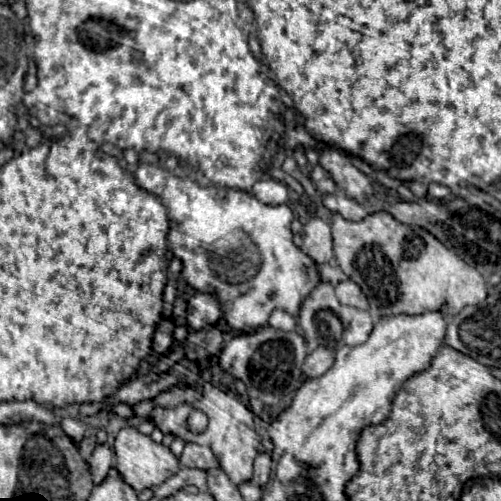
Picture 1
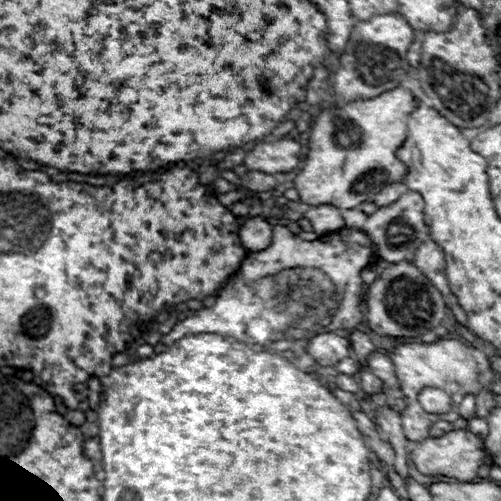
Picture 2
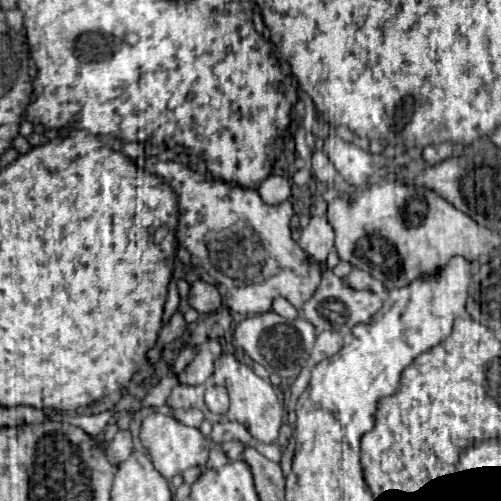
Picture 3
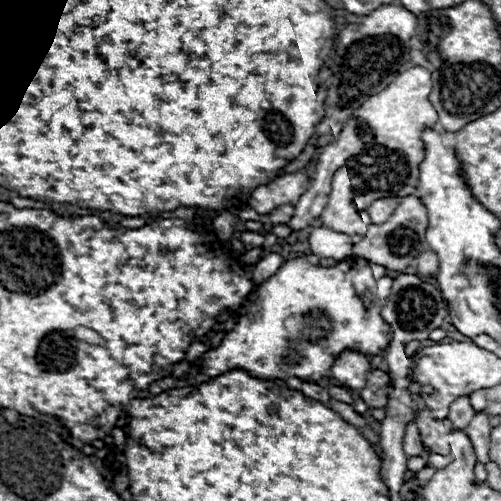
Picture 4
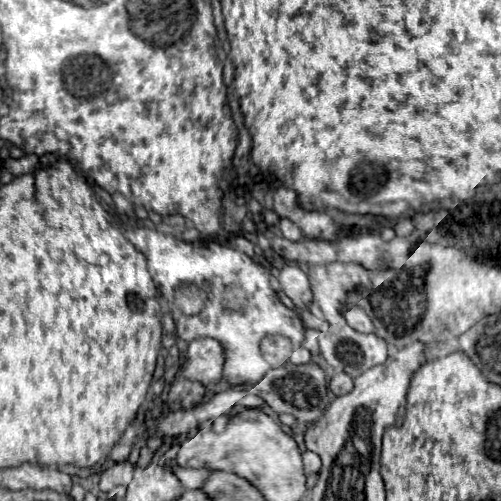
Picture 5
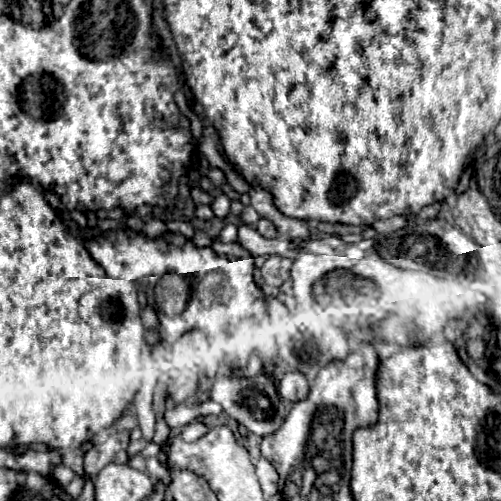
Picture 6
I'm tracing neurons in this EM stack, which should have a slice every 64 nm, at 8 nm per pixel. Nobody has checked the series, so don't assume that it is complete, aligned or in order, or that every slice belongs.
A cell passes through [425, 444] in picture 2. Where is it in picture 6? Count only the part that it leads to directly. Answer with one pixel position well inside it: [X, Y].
[120, 488]

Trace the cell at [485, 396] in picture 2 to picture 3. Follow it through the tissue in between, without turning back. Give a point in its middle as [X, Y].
[235, 450]

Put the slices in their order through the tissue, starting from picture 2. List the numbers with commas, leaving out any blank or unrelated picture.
2, 3, 1, 4, 5, 6

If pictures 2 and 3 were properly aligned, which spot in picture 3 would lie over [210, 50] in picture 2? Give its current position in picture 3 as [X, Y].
[407, 28]

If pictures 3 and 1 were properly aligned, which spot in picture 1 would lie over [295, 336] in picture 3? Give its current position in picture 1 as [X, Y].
[290, 350]

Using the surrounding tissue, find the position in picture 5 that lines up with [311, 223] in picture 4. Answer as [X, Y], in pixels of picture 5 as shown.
[299, 258]

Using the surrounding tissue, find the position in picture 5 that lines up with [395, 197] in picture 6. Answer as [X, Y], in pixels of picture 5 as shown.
[444, 189]

